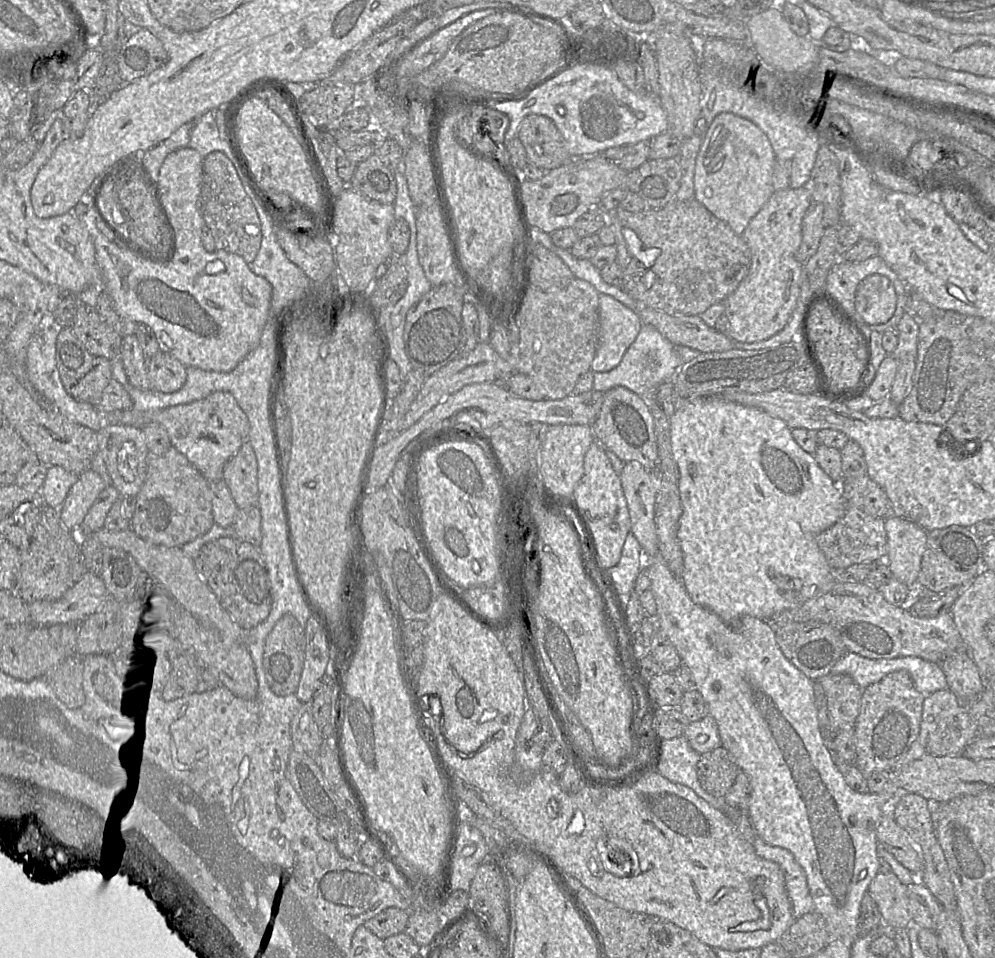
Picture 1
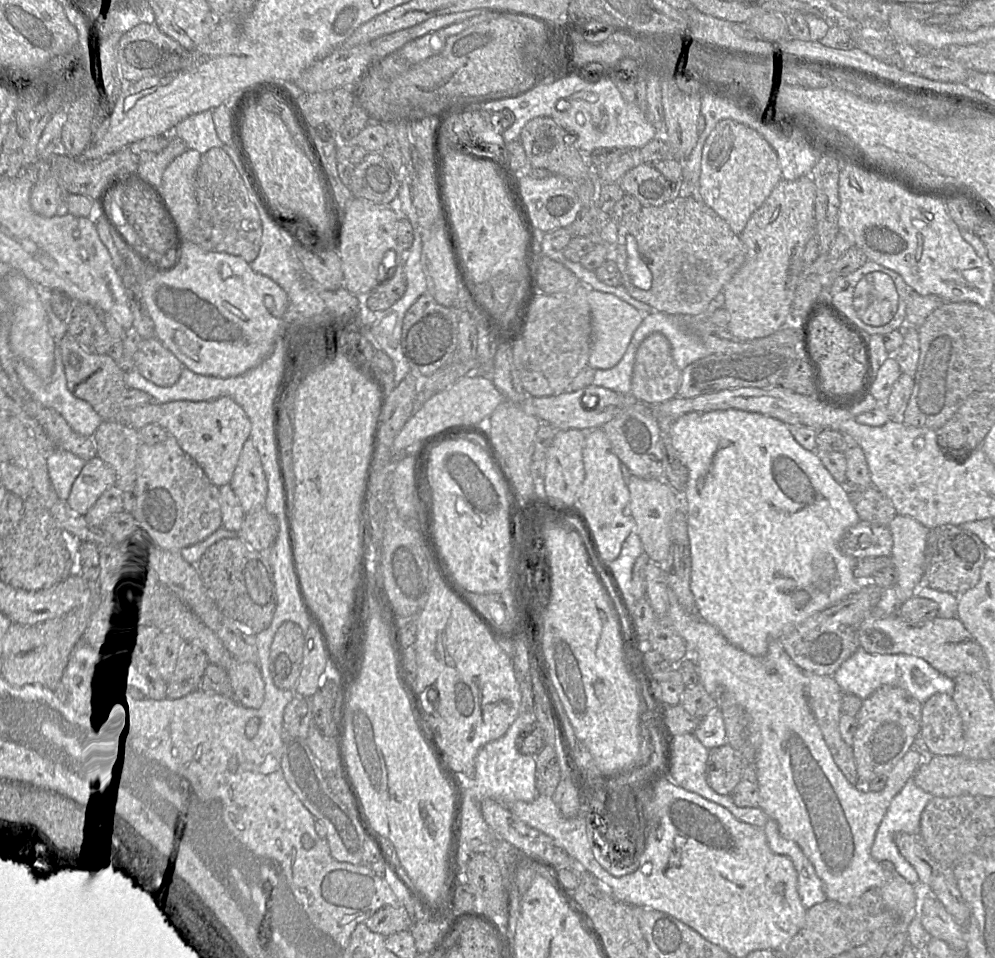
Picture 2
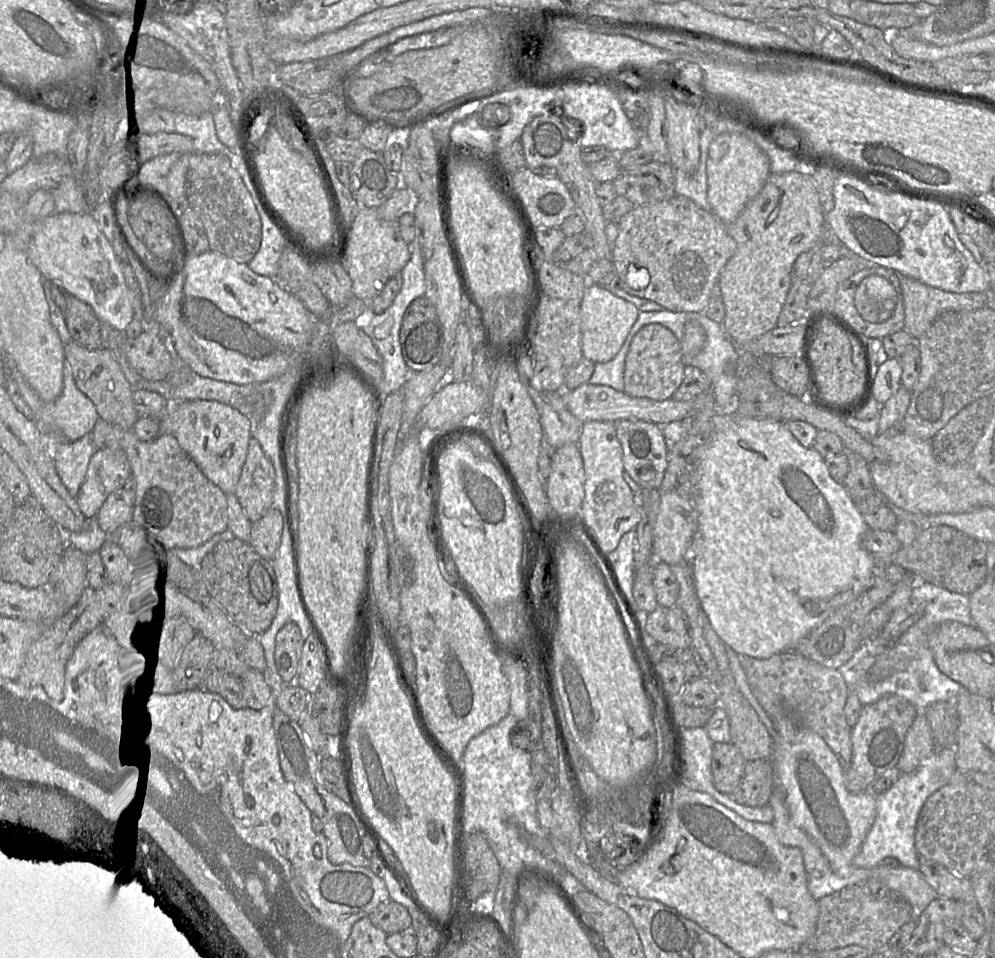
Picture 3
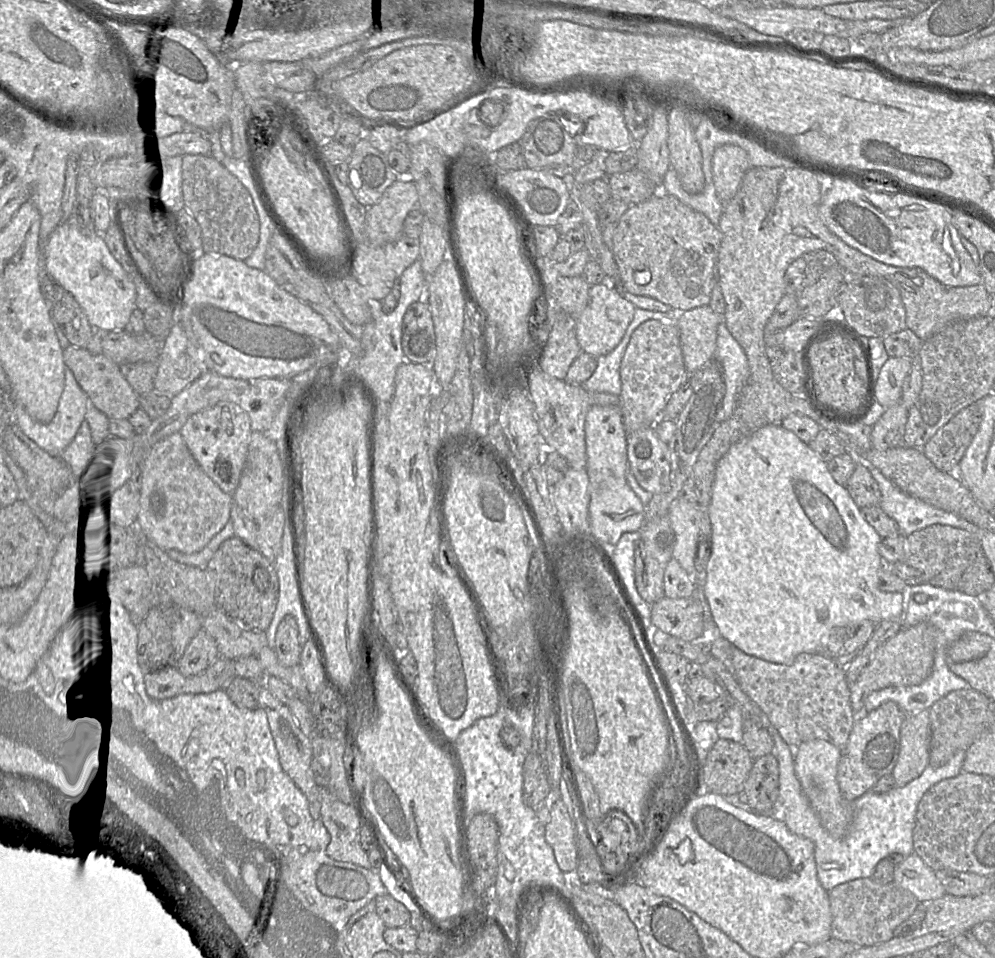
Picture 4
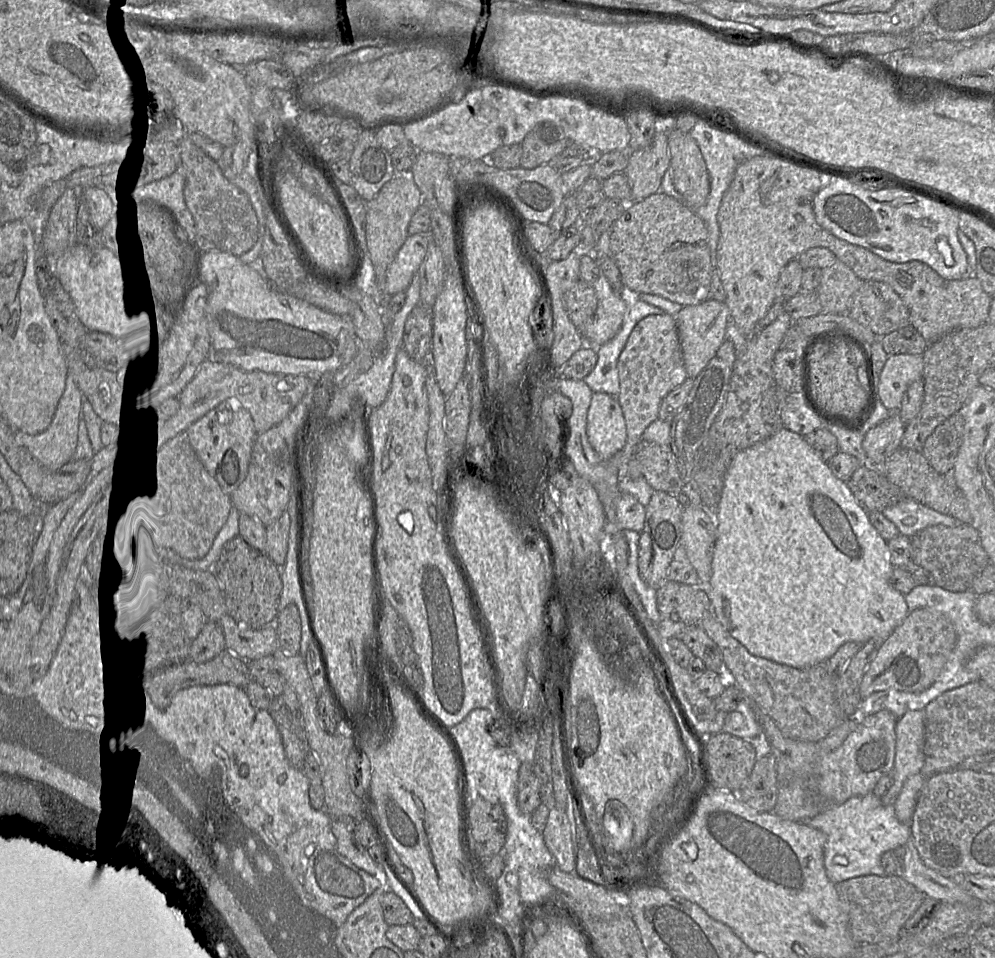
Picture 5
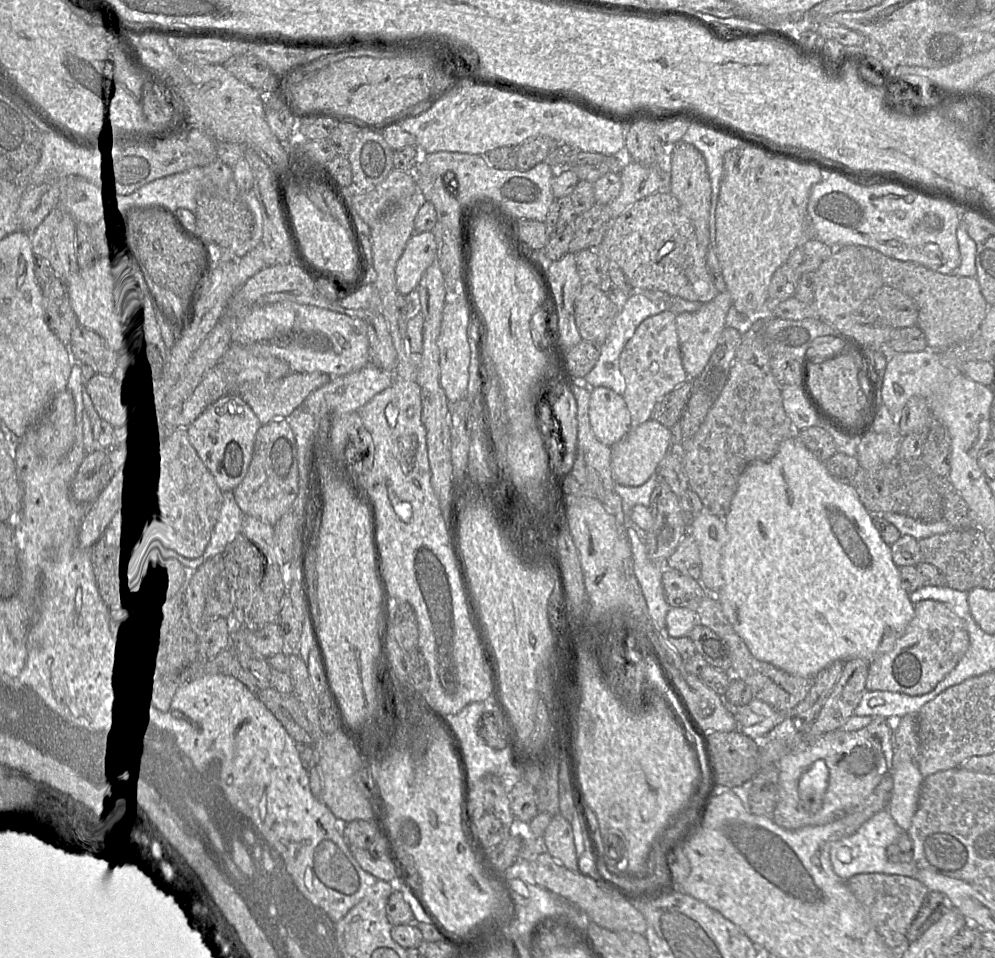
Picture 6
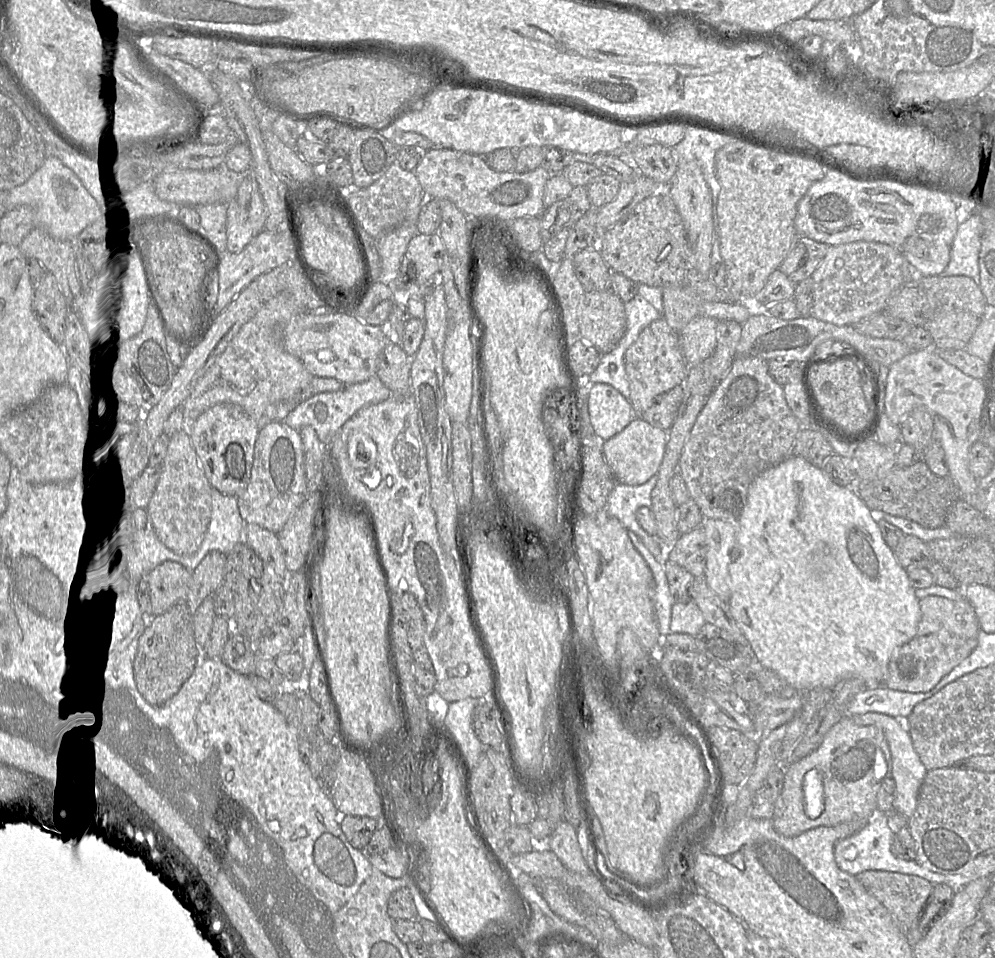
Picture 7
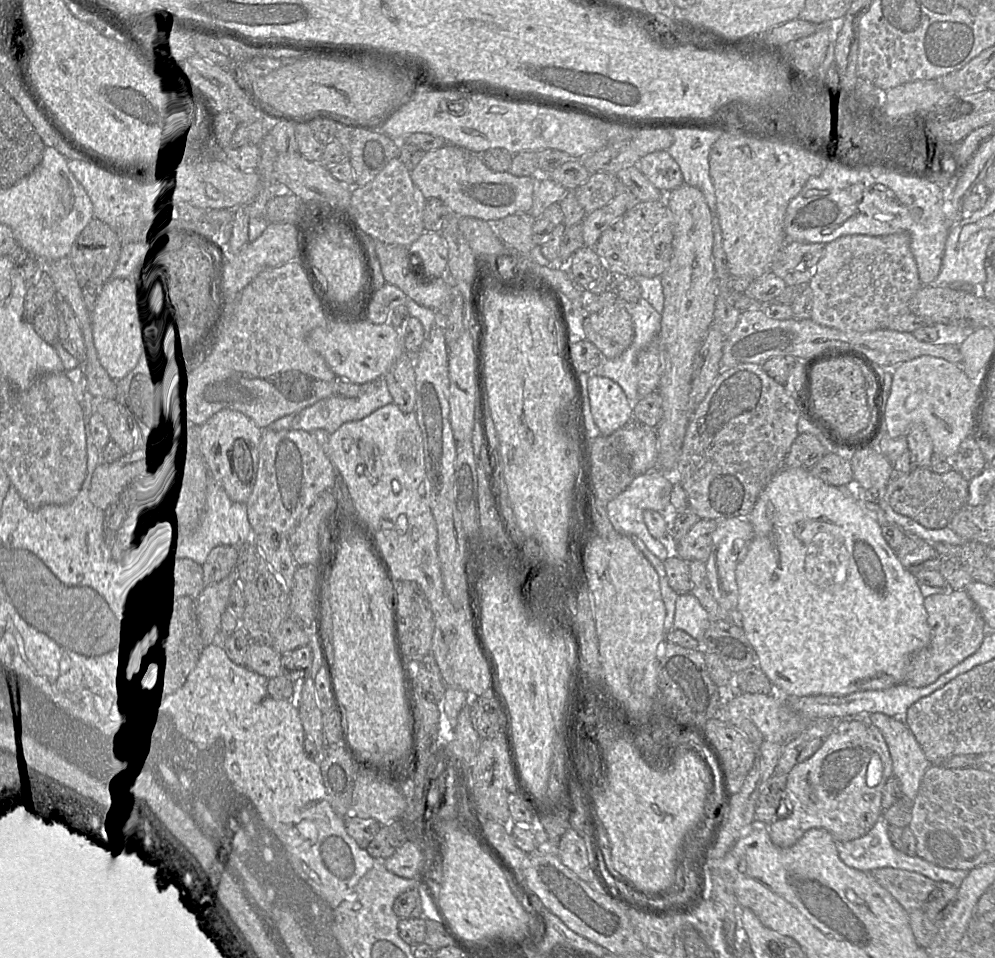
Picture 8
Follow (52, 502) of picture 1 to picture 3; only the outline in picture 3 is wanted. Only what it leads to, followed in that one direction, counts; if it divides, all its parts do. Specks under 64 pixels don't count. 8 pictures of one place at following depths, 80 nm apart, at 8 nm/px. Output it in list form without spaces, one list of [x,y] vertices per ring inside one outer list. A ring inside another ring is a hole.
[[[86,434],[73,442],[48,443],[47,447],[48,455],[53,459],[55,469],[62,484],[72,497],[76,497],[85,479],[90,458],[96,450],[96,446],[91,439],[91,434]]]

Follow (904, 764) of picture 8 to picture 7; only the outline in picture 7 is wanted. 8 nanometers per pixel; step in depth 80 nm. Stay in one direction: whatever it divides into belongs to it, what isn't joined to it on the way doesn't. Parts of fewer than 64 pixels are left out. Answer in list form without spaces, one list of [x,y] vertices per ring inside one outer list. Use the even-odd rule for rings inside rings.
[[[867,712],[862,715],[850,716],[858,725],[873,725],[880,728],[889,745],[892,757],[891,777],[896,782],[896,797],[893,801],[893,811],[898,812],[908,819],[911,818],[918,804],[918,796],[923,784],[927,769],[921,762],[919,755],[914,749],[912,738],[905,725],[905,721],[877,712]]]

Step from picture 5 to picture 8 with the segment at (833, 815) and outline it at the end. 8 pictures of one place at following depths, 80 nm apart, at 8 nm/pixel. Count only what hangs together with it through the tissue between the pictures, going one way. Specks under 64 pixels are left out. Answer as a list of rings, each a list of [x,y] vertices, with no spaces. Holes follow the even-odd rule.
[[[882,814],[874,826],[862,837],[843,843],[837,843],[837,849],[840,859],[849,867],[861,871],[871,871],[877,868],[891,867],[918,872],[935,882],[949,882],[959,888],[963,880],[967,877],[969,871],[961,869],[948,869],[939,867],[928,862],[918,855],[909,856],[893,847],[890,840],[889,829],[890,824]]]

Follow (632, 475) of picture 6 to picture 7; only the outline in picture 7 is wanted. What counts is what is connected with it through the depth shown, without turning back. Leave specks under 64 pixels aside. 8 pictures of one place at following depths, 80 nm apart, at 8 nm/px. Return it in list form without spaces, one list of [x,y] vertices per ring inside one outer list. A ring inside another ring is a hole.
[[[635,417],[619,434],[606,440],[604,458],[618,483],[642,485],[657,474],[667,444],[668,432],[654,427],[641,417]]]

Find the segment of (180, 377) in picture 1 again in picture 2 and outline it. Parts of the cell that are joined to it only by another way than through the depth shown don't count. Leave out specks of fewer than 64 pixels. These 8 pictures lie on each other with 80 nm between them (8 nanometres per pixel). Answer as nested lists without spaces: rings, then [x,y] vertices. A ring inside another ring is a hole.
[[[156,337],[141,340],[133,356],[133,367],[147,380],[162,387],[174,385],[184,368]]]

